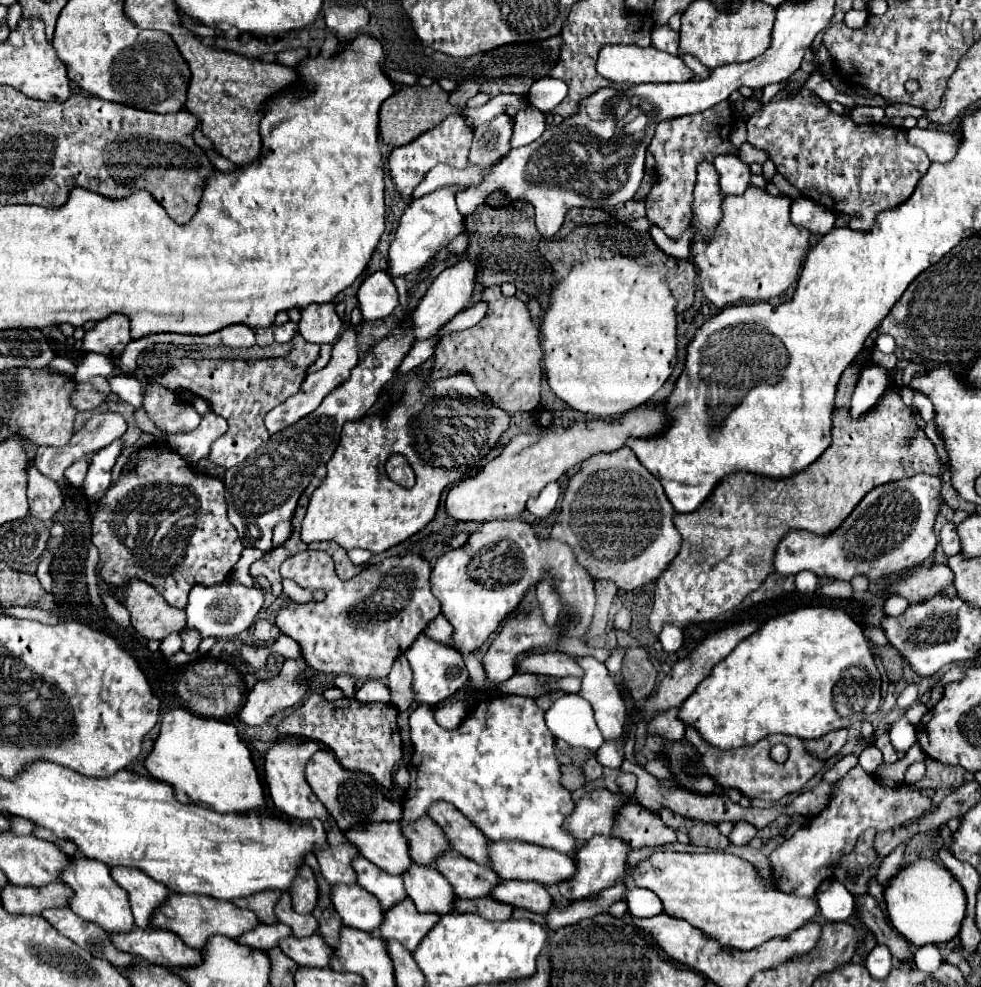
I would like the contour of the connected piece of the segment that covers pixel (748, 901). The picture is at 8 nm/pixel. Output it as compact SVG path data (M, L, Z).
M657 851L649 857L645 857L635 871L631 873L635 887L651 889L663 903L663 911L669 917L685 919L693 923L701 933L715 939L723 947L733 947L741 951L749 951L773 937L789 935L791 931L803 927L811 921L811 917L817 913L817 901L811 897L795 897L791 893L783 893L779 889L773 889L773 881L769 877L759 877L747 861L723 853L723 851L711 851L711 853L675 853L675 851Z

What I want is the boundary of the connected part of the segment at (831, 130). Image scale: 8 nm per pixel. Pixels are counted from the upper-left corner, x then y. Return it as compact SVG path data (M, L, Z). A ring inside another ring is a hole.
M799 89L795 95L761 105L747 119L747 143L765 151L777 171L795 185L805 199L811 199L833 213L849 215L849 227L855 231L869 231L881 211L905 203L931 165L927 153L909 145L901 129L887 127L883 123L859 125L849 115L831 111L827 103L809 89Z

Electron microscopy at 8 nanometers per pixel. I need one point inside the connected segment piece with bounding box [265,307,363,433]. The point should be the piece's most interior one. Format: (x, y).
(344, 357)

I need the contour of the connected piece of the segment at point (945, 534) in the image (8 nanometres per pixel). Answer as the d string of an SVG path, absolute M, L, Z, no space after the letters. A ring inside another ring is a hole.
M945 523L941 533L939 533L939 543L945 551L945 555L957 555L961 553L961 541L957 535L957 525L955 523Z

